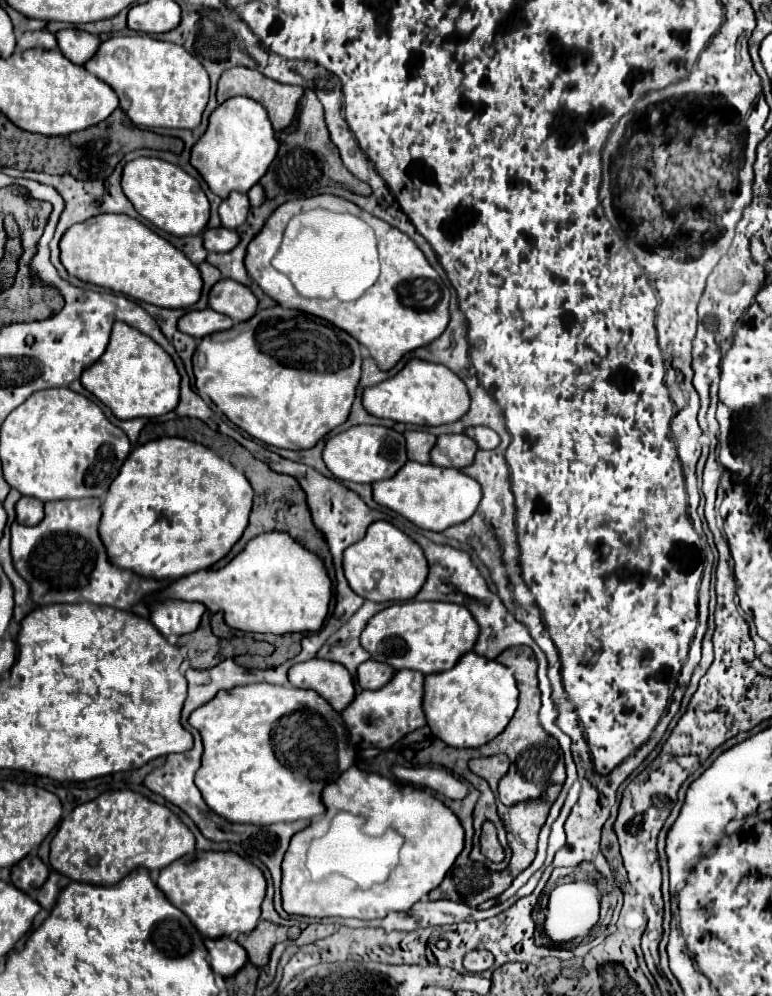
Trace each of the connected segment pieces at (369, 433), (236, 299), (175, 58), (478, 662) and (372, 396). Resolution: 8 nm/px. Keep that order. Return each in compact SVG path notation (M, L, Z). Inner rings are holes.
M351 426L345 432L335 434L325 442L323 462L329 472L339 480L351 480L361 484L373 484L391 478L405 462L405 438L393 428L385 426Z
M223 278L209 292L209 308L229 316L233 322L245 322L255 314L257 298L247 286Z
M115 36L105 40L93 58L85 62L85 68L109 84L117 98L119 108L131 118L133 124L145 128L195 128L201 122L201 114L209 100L209 76L205 68L199 64L195 56L191 56L185 48L155 40L151 36Z
M467 652L445 672L425 676L423 712L431 732L449 746L475 748L499 736L517 708L517 684L509 668L495 660Z
M411 358L401 372L363 390L363 408L377 418L415 426L441 426L459 420L469 410L469 392L463 380L443 364Z

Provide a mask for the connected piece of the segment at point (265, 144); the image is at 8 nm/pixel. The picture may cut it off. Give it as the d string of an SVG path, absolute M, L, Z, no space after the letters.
M235 96L211 112L205 134L191 148L191 166L203 176L213 194L227 198L229 192L247 192L257 184L273 162L277 148L279 144L265 108L253 98Z

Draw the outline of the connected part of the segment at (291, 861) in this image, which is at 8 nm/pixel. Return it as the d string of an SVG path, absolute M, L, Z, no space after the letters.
M351 766L347 772L343 772L335 782L327 784L323 788L321 800L327 808L323 818L333 818L339 812L351 812L355 816L365 818L363 824L363 832L367 836L383 836L389 828L397 830L403 838L405 844L401 848L399 854L399 864L395 866L395 870L389 874L389 878L383 884L371 886L369 890L361 890L353 884L331 884L331 882L313 882L309 870L305 868L305 852L309 848L309 842L317 836L323 834L323 830L327 828L329 820L319 820L313 822L311 826L307 826L305 830L297 832L289 844L289 852L285 852L285 860L283 860L283 882L281 882L281 896L283 896L283 910L287 914L297 914L297 916L307 916L307 918L359 918L359 920L375 920L375 918L385 918L389 912L407 912L415 902L419 902L425 894L429 894L433 888L437 888L443 880L443 876L447 874L447 870L451 868L451 864L455 862L455 858L461 854L463 850L463 838L465 832L457 820L457 816L443 804L439 802L433 794L425 792L423 788L411 786L411 784L397 784L389 778L383 778L379 774L367 774L363 770L359 770L357 766Z

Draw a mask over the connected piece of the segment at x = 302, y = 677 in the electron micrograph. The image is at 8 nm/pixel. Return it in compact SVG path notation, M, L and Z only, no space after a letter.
M329 660L299 662L289 670L289 682L295 688L311 688L341 712L355 696L353 680L343 664Z

